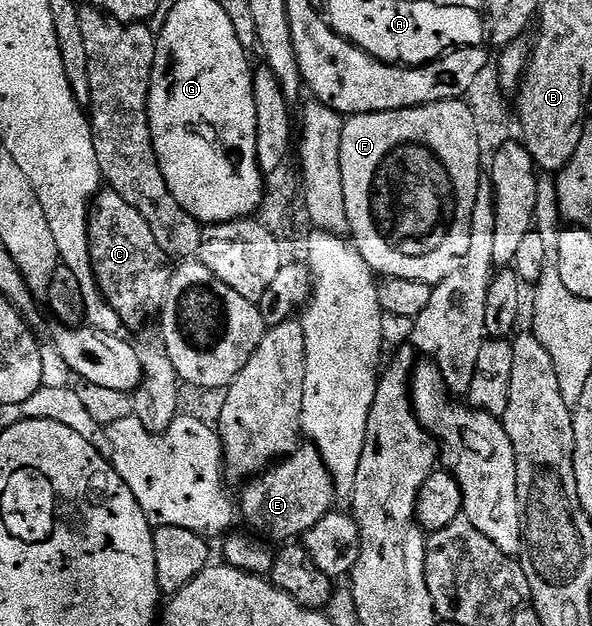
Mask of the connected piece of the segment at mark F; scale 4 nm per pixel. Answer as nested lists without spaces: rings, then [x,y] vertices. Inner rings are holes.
[[[443,99],[440,103],[427,103],[425,107],[407,107],[397,111],[351,116],[342,129],[342,189],[346,193],[350,239],[366,265],[370,265],[377,276],[389,279],[402,277],[406,281],[422,281],[435,285],[450,277],[450,273],[454,273],[454,269],[458,269],[458,265],[466,257],[466,249],[470,249],[471,214],[474,212],[475,197],[478,196],[482,176],[480,165],[482,158],[475,133],[475,117],[466,102],[459,99]]]

